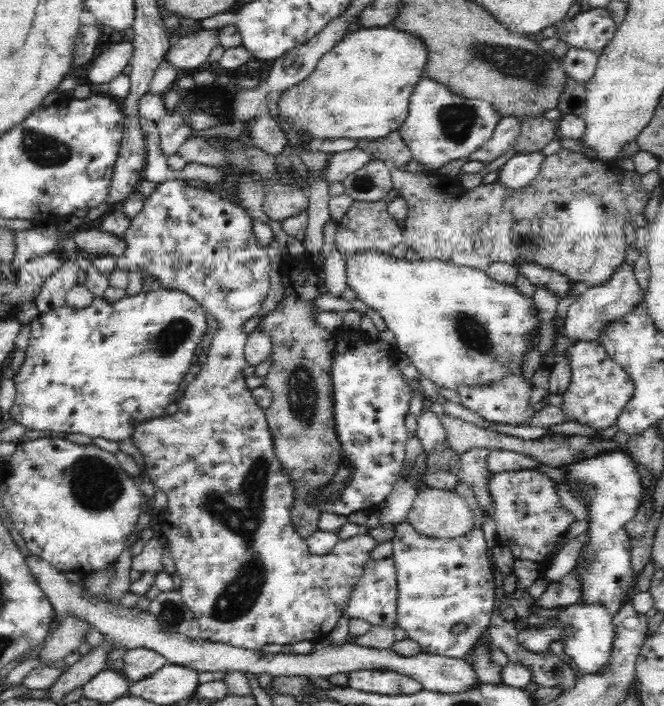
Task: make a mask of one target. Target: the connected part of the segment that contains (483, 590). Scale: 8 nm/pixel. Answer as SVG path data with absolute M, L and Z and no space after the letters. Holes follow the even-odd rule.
M406 522L404 525L398 526L397 534L394 534L391 542L394 545L393 562L395 563L395 570L397 571L397 584L399 588L399 597L397 598L397 626L406 630L408 633L408 639L418 642L418 645L422 647L424 653L430 653L434 655L447 656L450 658L465 659L468 652L472 649L472 645L476 643L479 638L487 631L489 624L491 623L492 614L494 614L494 602L496 602L496 591L495 583L493 582L493 570L491 569L489 558L488 558L488 544L484 537L484 532L481 529L474 529L470 534L465 535L458 539L434 539L431 537L422 537L422 534L418 532ZM454 624L467 624L465 628L466 632L462 634L452 634L450 628Z

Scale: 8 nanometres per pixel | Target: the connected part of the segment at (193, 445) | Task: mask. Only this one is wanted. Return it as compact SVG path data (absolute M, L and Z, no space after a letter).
M174 178L156 184L154 191L145 198L142 210L130 220L131 224L124 231L124 235L122 235L126 248L117 257L116 267L120 271L127 273L140 271L142 276L150 276L150 278L154 278L154 284L160 289L185 292L190 298L196 300L206 313L214 316L218 320L218 324L221 325L212 339L206 364L201 367L199 374L185 388L184 394L178 402L177 411L174 414L165 413L158 418L138 422L138 425L134 426L134 433L130 436L130 440L132 440L132 444L136 449L142 453L145 472L150 480L158 490L162 490L168 496L168 507L158 513L158 518L162 534L167 537L166 540L170 541L178 575L182 577L182 583L178 592L182 597L182 601L186 603L186 606L190 608L199 622L200 637L208 642L216 642L252 651L261 651L268 644L292 645L296 642L302 642L302 640L318 642L328 637L334 625L337 624L340 614L346 611L352 590L358 585L362 574L367 570L371 552L377 547L378 542L369 534L362 532L357 536L348 538L348 540L339 540L338 544L334 546L334 550L325 555L315 555L309 551L307 541L293 530L290 510L292 508L292 500L294 500L294 496L292 496L294 494L294 486L290 481L290 477L282 470L281 462L274 455L273 438L268 428L268 421L266 421L265 409L258 406L251 394L251 390L244 386L244 378L242 378L242 368L247 366L244 360L244 350L248 333L244 331L241 325L258 312L258 308L260 308L266 296L270 294L271 257L254 236L253 218L248 216L248 213L246 214L240 206L234 206L230 200L220 198L214 192L206 192L206 190L202 190L202 187L190 186L188 181Z

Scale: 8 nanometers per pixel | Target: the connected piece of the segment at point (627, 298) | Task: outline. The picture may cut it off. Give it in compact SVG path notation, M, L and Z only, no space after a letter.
M626 263L614 271L612 278L596 287L585 288L576 301L568 308L564 322L564 335L571 341L598 341L602 330L617 321L639 305L642 288L635 277L633 268Z

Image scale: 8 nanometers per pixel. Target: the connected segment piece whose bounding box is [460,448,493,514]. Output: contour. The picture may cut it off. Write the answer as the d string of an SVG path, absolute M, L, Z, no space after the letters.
M471 448L467 450L460 461L460 472L463 482L466 482L476 496L476 501L481 509L493 512L492 498L488 495L488 478L490 473L486 469L486 456L489 450L485 448Z

